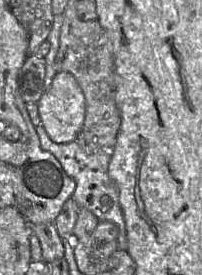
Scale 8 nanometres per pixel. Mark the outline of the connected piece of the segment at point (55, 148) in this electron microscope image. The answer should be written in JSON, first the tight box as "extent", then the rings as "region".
{"extent":[26,102,125,240],"region":[[[34,102],[26,103],[26,108],[27,108],[27,112],[29,114],[29,117],[31,119],[33,125],[36,127],[36,131],[37,131],[37,134],[38,134],[40,142],[41,142],[41,148],[45,151],[52,153],[58,159],[58,161],[62,165],[63,169],[65,170],[66,174],[75,180],[76,188],[75,188],[75,191],[74,191],[73,195],[71,196],[71,198],[73,198],[75,200],[75,202],[77,203],[77,205],[80,209],[85,208],[85,209],[90,210],[100,221],[110,221],[110,222],[114,223],[118,228],[118,240],[119,240],[119,235],[125,234],[125,221],[124,221],[123,212],[122,212],[120,202],[119,202],[119,189],[118,189],[117,185],[115,184],[115,182],[110,178],[109,173],[108,173],[108,167],[109,167],[109,162],[110,162],[111,155],[112,155],[112,150],[100,149],[93,154],[87,154],[85,152],[84,148],[82,147],[82,145],[80,144],[80,142],[78,141],[78,138],[75,141],[72,141],[70,143],[56,143],[51,140],[50,136],[48,135],[47,131],[45,130],[44,125],[41,122],[41,117],[40,117],[39,110],[38,110],[38,104],[34,103]]]}

